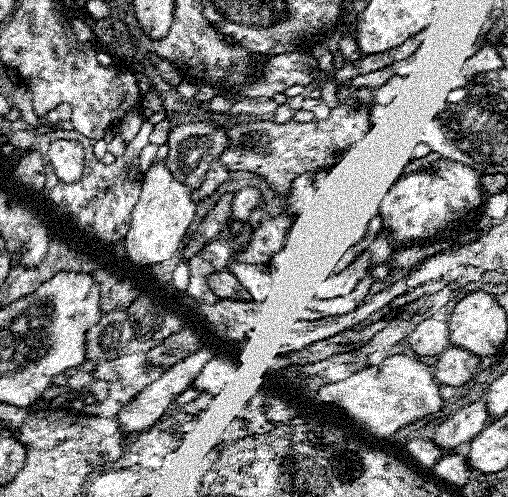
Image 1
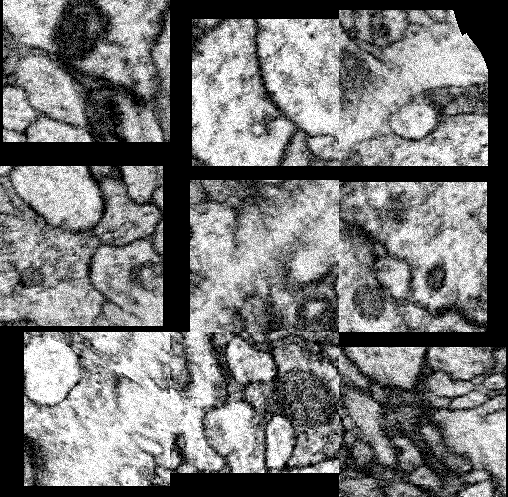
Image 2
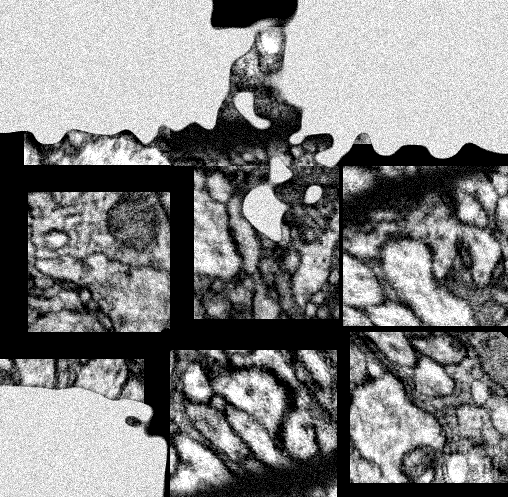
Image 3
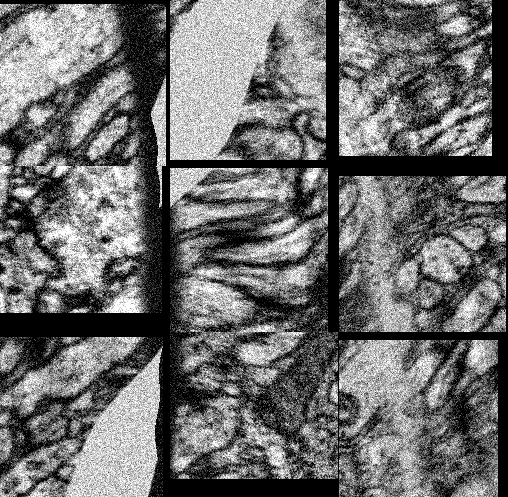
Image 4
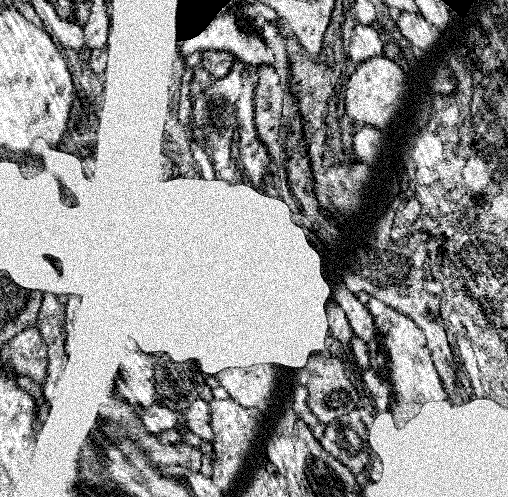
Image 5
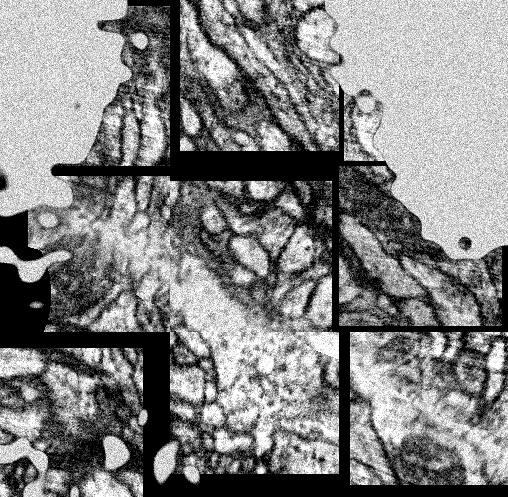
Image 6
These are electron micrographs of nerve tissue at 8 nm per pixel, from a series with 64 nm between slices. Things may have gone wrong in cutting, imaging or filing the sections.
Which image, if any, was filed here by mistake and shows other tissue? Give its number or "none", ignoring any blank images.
2

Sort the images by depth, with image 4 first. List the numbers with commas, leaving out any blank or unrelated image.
4, 5, 6, 3, 1

